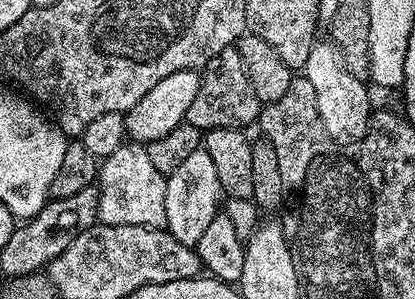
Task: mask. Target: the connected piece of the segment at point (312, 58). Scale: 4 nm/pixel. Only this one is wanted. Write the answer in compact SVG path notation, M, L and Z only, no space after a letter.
M314 42L303 68L303 78L311 81L311 86L315 89L315 101L321 119L320 127L338 143L354 143L357 139L363 138L371 126L366 80L360 75L350 73L347 65L341 60L341 53L337 50L336 43L321 42Z

